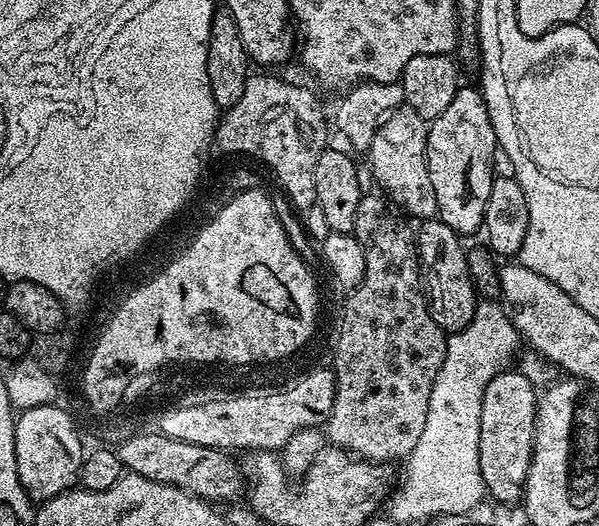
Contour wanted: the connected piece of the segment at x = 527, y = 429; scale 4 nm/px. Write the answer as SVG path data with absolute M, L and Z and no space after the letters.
M503 371L495 378L491 378L491 382L487 382L479 418L479 474L483 474L486 493L501 506L513 504L516 500L518 503L524 497L525 479L531 466L533 443L537 433L538 389L533 389L532 382L523 373L513 371Z

